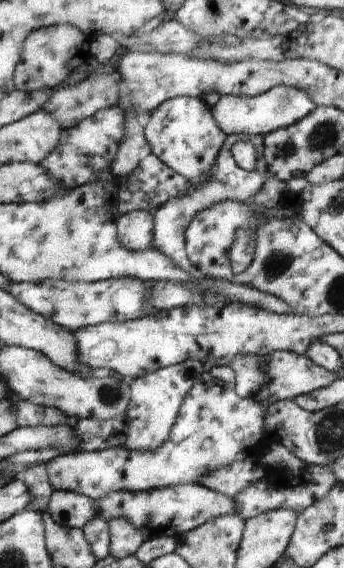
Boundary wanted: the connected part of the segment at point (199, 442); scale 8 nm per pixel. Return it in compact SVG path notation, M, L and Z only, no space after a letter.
M206 369L185 396L169 440L157 451L129 452L124 446L59 454L45 464L50 484L54 490L75 492L95 501L114 491L136 492L200 483L210 471L240 460L250 447L264 442L264 417L268 407L254 398L238 396L232 386L218 381Z

